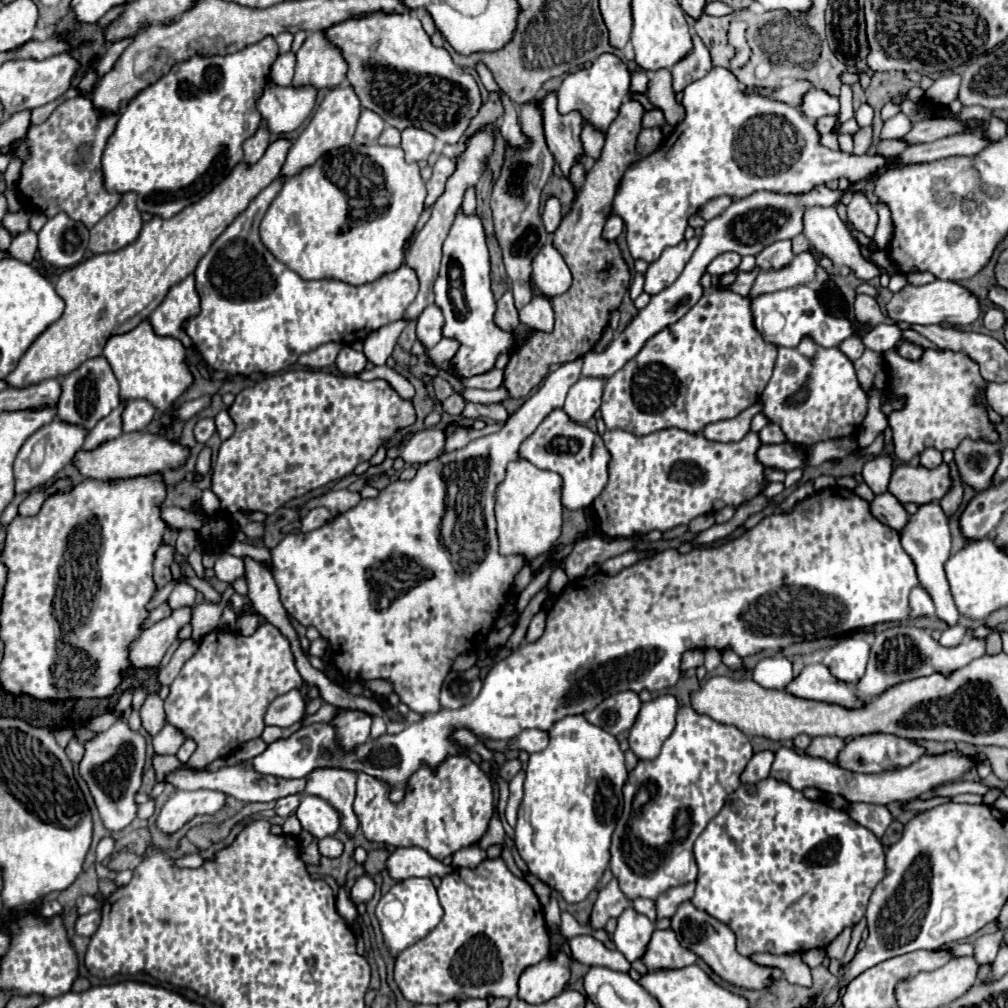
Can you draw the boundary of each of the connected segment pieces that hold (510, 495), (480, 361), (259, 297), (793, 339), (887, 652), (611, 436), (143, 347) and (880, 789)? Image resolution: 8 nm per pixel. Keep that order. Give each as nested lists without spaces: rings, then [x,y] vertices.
[[[520,458],[508,464],[506,478],[496,488],[496,524],[500,552],[522,554],[528,560],[550,552],[560,536],[562,528],[562,502],[560,502],[562,480],[550,470],[540,470],[532,462]]]
[[[456,212],[450,232],[442,248],[442,268],[434,284],[436,306],[442,310],[446,324],[442,334],[460,342],[460,352],[452,358],[460,376],[474,376],[476,372],[488,372],[500,352],[508,352],[514,344],[510,332],[500,330],[494,324],[496,302],[490,290],[490,258],[486,248],[486,232],[478,214]]]
[[[278,176],[270,182],[250,204],[248,208],[236,216],[236,220],[214,240],[206,256],[200,260],[194,276],[196,276],[196,290],[200,294],[200,312],[194,318],[184,322],[184,332],[190,336],[192,344],[200,350],[204,362],[222,372],[250,376],[254,372],[274,374],[288,366],[292,366],[300,354],[310,352],[326,342],[340,342],[352,344],[364,340],[370,332],[396,322],[402,318],[404,310],[412,304],[418,292],[416,274],[410,268],[402,268],[382,276],[376,282],[364,286],[350,286],[340,280],[310,280],[304,282],[296,272],[286,268],[278,262],[268,248],[260,242],[258,226],[268,210],[268,204],[276,198],[284,184],[284,176]]]
[[[808,284],[772,292],[768,296],[760,296],[760,300],[752,300],[752,312],[758,332],[776,346],[794,348],[804,336],[812,336],[816,344],[824,348],[838,348],[846,338],[854,334],[854,326],[850,320],[836,318],[824,312],[824,308],[818,302],[816,290]]]
[[[894,626],[876,636],[876,642],[872,644],[872,652],[870,652],[868,672],[858,682],[858,688],[860,688],[862,696],[876,698],[882,692],[886,692],[888,688],[908,682],[908,680],[932,676],[936,672],[948,676],[980,656],[984,656],[984,640],[982,638],[966,640],[956,648],[944,648],[936,640],[930,638],[928,630],[914,628],[914,626]]]
[[[678,428],[660,430],[648,436],[636,436],[626,430],[606,430],[602,436],[608,452],[608,484],[602,494],[594,500],[592,508],[598,514],[600,530],[610,536],[632,536],[648,530],[670,530],[680,524],[690,524],[700,514],[712,514],[724,506],[740,508],[744,502],[762,494],[766,488],[764,466],[758,462],[756,452],[762,446],[756,432],[748,432],[738,442],[710,442],[700,434],[690,434]]]
[[[148,320],[140,322],[132,332],[126,332],[124,336],[112,336],[104,348],[104,358],[120,382],[120,398],[148,400],[156,412],[168,412],[194,380],[186,364],[186,348],[182,342],[176,338],[156,336]]]
[[[778,748],[774,752],[774,762],[770,776],[776,778],[778,782],[786,782],[794,790],[804,790],[808,786],[818,788],[826,794],[840,794],[848,802],[868,802],[868,804],[890,804],[890,802],[904,802],[904,800],[914,800],[920,794],[938,788],[946,782],[962,778],[970,770],[972,762],[964,754],[948,752],[942,756],[922,756],[914,764],[902,768],[902,770],[892,770],[892,772],[880,772],[880,774],[856,774],[850,772],[834,762],[828,762],[824,758],[812,758],[808,754],[798,754],[792,748]]]

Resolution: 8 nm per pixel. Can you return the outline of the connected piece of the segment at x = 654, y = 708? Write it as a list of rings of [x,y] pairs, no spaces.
[[[670,694],[642,704],[628,736],[630,750],[636,754],[638,760],[652,760],[660,754],[664,740],[676,726],[676,712],[678,702]]]

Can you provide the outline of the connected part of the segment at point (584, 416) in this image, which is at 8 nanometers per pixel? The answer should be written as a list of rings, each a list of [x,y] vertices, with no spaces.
[[[582,376],[568,392],[564,412],[568,414],[570,420],[584,424],[588,422],[594,412],[602,404],[602,390],[604,390],[604,378],[590,378]]]

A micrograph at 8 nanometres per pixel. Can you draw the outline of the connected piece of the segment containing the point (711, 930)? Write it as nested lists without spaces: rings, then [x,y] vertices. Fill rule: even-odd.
[[[682,902],[676,910],[676,914],[670,920],[670,928],[676,932],[680,944],[694,954],[698,954],[722,980],[734,984],[734,986],[744,986],[750,990],[762,990],[768,986],[772,980],[780,978],[782,972],[778,968],[766,968],[754,964],[750,958],[744,958],[736,952],[736,936],[734,932],[720,920],[708,916],[706,912],[700,912],[698,908],[692,906],[692,902]]]

